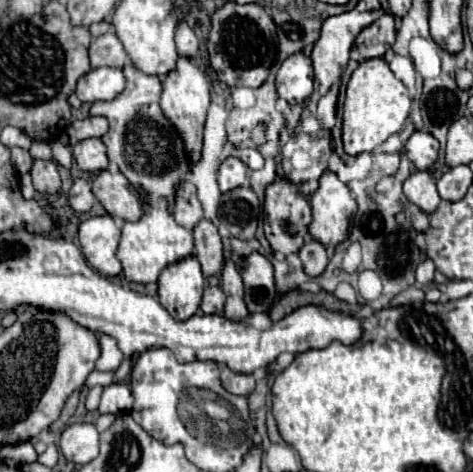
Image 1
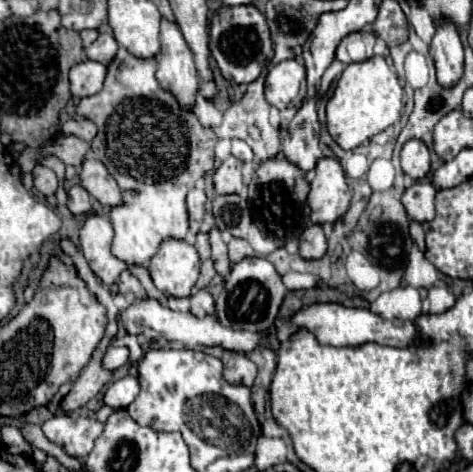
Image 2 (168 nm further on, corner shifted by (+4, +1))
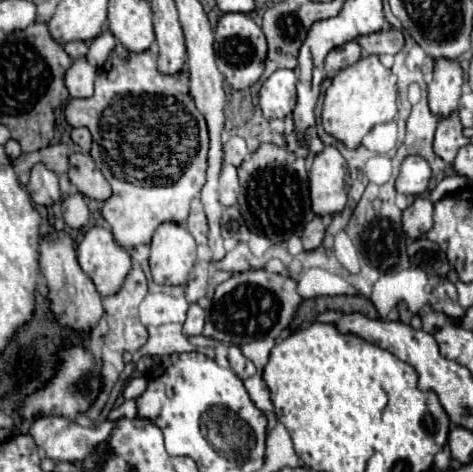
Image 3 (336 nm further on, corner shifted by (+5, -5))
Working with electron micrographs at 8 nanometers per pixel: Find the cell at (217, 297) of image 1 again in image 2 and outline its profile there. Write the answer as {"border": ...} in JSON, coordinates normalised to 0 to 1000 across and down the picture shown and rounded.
{"border":[[[410,614],[406,627],[402,627],[402,640],[406,640],[402,661],[410,669],[419,669],[419,674],[452,665],[452,631],[448,631],[444,619],[436,619],[436,614]]]}

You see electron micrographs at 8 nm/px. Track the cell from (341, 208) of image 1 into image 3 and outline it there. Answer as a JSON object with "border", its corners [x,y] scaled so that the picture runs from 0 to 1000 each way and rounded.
{"border":[[[687,309],[653,360],[658,436],[670,458],[721,449],[734,428],[729,335],[708,309]]]}

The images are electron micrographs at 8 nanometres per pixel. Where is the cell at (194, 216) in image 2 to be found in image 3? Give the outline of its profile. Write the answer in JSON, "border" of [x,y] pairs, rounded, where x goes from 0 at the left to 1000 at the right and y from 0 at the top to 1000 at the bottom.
{"border":[[[416,419],[404,428],[404,449],[391,470],[391,483],[412,504],[416,517],[438,517],[438,462],[429,449],[429,432]]]}

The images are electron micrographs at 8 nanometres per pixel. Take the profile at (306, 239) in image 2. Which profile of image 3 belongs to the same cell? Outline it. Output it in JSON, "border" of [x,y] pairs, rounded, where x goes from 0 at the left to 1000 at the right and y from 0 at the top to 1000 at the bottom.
{"border":[[[666,458],[641,487],[636,504],[641,504],[641,525],[645,530],[666,530],[670,521],[679,521],[683,513],[683,496],[687,496],[687,479],[679,458]]]}

